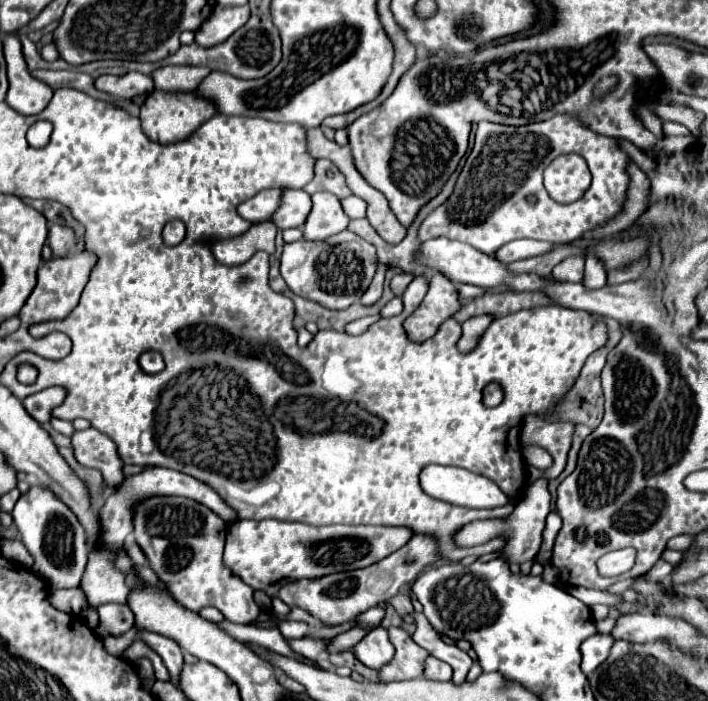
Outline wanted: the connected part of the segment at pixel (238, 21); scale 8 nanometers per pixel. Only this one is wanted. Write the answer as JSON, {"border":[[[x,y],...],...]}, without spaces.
{"border":[[[248,5],[242,7],[216,7],[204,25],[196,31],[196,43],[202,47],[218,45],[226,41],[236,29],[240,29],[250,17]]]}

